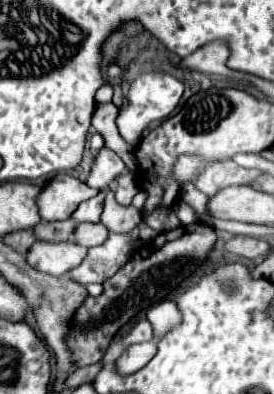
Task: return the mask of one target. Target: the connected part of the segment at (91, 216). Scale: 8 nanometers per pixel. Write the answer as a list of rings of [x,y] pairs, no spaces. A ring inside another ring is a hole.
[[[103,193],[91,197],[89,201],[83,201],[71,217],[75,217],[75,223],[85,223],[85,221],[99,223],[101,211],[103,211]]]

